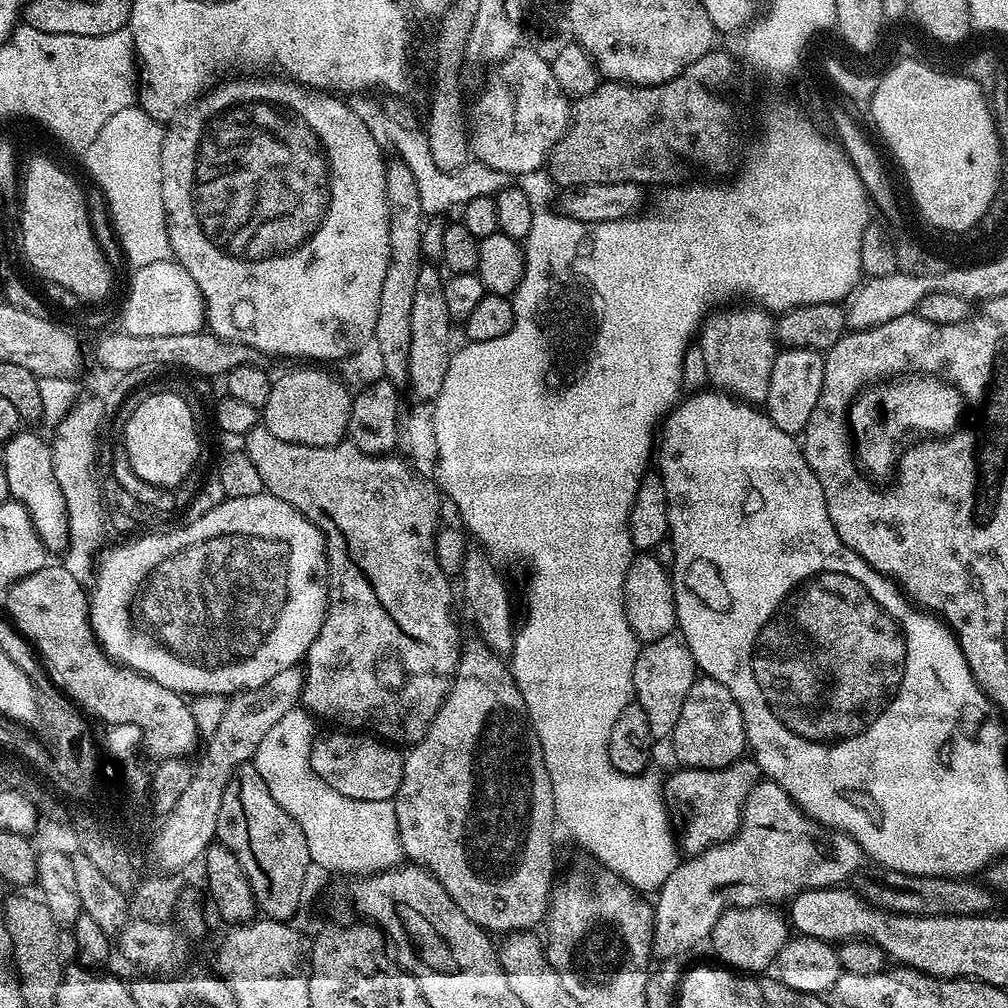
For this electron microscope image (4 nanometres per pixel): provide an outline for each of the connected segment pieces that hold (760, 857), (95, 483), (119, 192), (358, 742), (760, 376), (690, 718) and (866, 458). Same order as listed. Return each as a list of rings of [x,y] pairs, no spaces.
[[[761,779],[746,798],[740,828],[735,836],[713,848],[707,848],[699,856],[691,856],[677,863],[670,878],[666,878],[666,882],[659,888],[652,918],[652,951],[660,958],[675,957],[690,951],[703,940],[705,943],[729,902],[738,902],[742,908],[755,904],[771,905],[776,902],[772,900],[791,901],[800,892],[843,885],[861,871],[860,860],[862,861],[860,848],[851,838],[841,832],[834,832],[823,824],[817,824],[796,806],[790,794],[778,786],[778,782]]]
[[[84,394],[60,419],[59,424],[55,425],[53,432],[56,433],[50,436],[54,478],[58,478],[58,486],[62,486],[62,498],[66,498],[68,515],[68,547],[62,553],[62,563],[81,582],[87,581],[93,575],[94,565],[102,548],[100,539],[104,536],[104,530],[106,531],[106,504],[101,499],[101,481],[96,476],[96,435],[100,432],[100,423],[105,420],[101,397]]]
[[[118,110],[82,153],[82,160],[98,187],[108,199],[112,224],[120,239],[120,248],[133,269],[150,262],[162,262],[172,256],[168,237],[168,219],[162,202],[162,142],[165,129],[155,120],[128,120],[129,110]]]
[[[337,733],[313,741],[310,762],[314,772],[332,790],[355,801],[393,801],[404,773],[403,753],[370,734]]]
[[[763,307],[724,308],[705,315],[698,333],[698,347],[706,357],[708,384],[713,389],[735,394],[741,401],[760,406],[767,401],[770,370],[778,351],[774,320]]]
[[[698,678],[682,702],[682,714],[678,714],[678,726],[670,737],[672,752],[677,765],[686,768],[725,768],[741,759],[746,752],[742,710],[734,702],[734,694],[722,686],[722,682]]]
[[[905,374],[863,389],[848,408],[848,431],[859,467],[872,478],[891,477],[898,464],[898,453],[905,441],[909,438],[943,438],[955,432],[961,423],[960,408],[962,409],[960,392],[947,380],[931,374]]]

